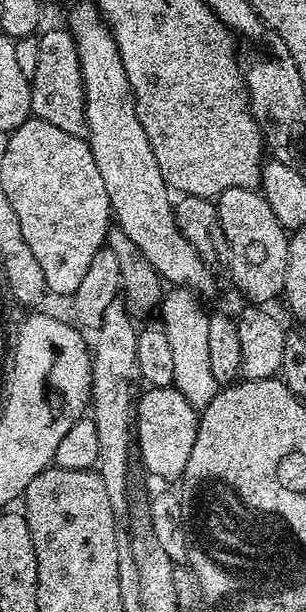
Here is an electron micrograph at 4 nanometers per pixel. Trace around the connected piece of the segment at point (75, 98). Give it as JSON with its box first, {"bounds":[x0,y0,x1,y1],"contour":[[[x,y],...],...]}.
{"bounds":[30,27,86,137],"contour":[[[62,27],[63,29],[48,28],[38,36],[40,55],[36,58],[36,74],[30,77],[30,111],[37,119],[52,122],[52,126],[64,130],[64,134],[85,137],[86,91],[82,85],[82,71],[80,70],[80,58],[78,57],[78,47],[74,41],[74,33],[65,27]]]}

